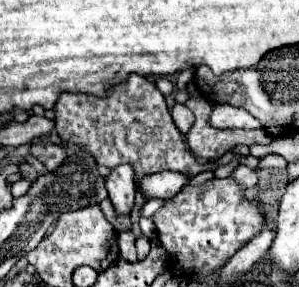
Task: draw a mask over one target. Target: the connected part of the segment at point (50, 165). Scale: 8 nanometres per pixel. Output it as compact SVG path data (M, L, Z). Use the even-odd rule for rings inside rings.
M37 142L37 144L33 144L33 146L31 146L31 154L33 154L49 172L53 172L55 168L59 168L59 166L65 162L65 158L67 158L65 150L63 150L61 146L57 146L57 144L51 144L51 142Z

